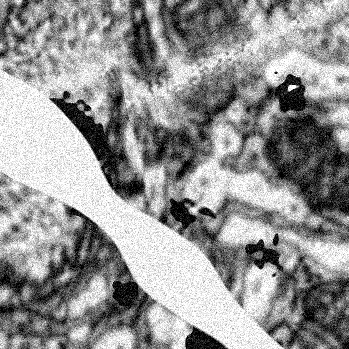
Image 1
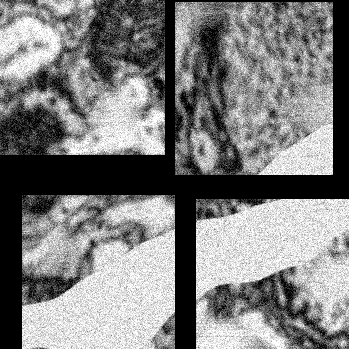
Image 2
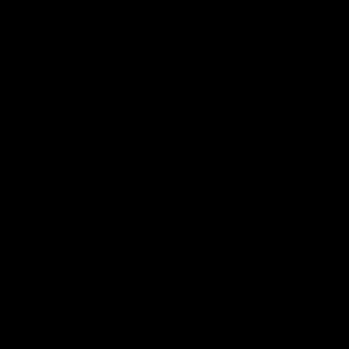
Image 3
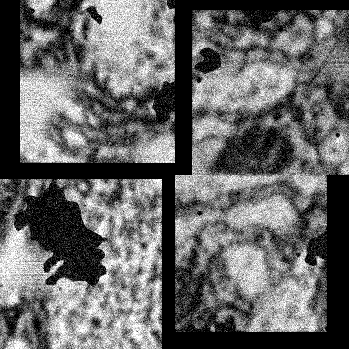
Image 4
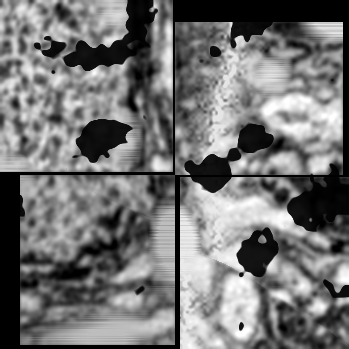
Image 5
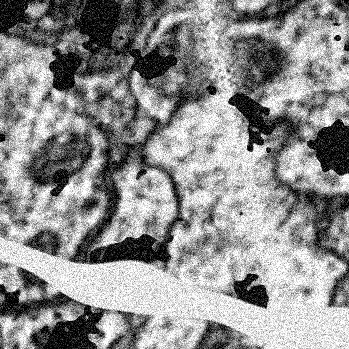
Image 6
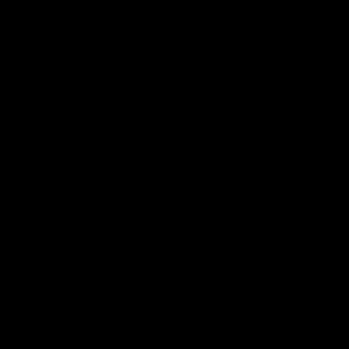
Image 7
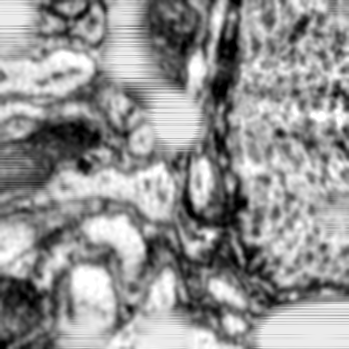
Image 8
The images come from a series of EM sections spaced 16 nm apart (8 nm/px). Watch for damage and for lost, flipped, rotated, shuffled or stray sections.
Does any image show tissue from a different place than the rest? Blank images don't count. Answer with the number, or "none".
6

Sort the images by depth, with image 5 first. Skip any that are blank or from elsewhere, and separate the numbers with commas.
5, 8, 2, 4, 1

